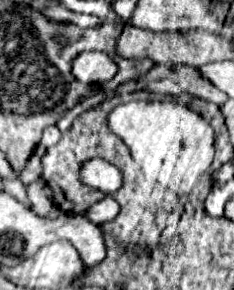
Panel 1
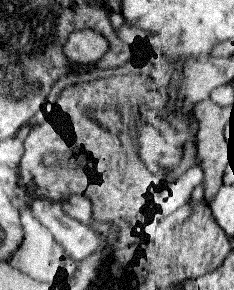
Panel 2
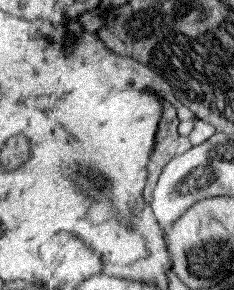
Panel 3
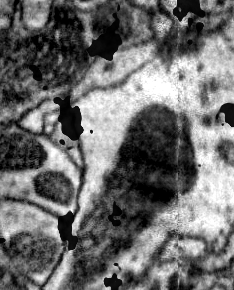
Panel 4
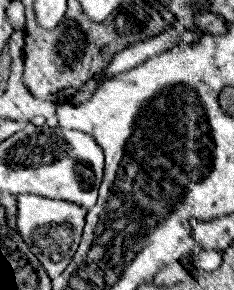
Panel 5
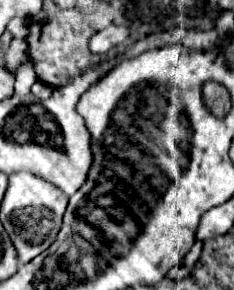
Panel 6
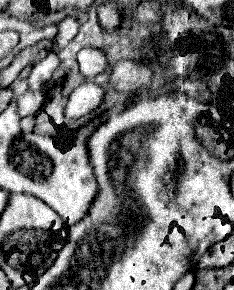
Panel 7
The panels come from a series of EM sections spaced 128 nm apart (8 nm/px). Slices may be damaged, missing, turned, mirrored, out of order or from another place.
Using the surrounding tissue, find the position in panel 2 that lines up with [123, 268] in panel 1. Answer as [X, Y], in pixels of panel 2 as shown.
[102, 256]

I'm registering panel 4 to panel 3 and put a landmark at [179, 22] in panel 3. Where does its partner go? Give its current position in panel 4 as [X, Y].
[54, 18]

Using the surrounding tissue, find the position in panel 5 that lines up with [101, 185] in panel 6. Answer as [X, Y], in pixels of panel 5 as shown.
[118, 192]

